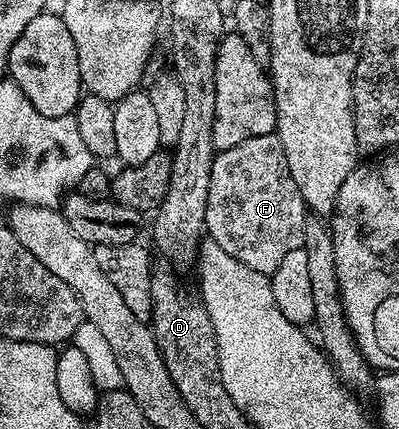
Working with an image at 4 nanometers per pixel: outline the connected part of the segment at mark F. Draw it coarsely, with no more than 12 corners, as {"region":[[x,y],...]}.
{"region":[[276,134],[214,155],[205,232],[272,277],[306,215]]}

